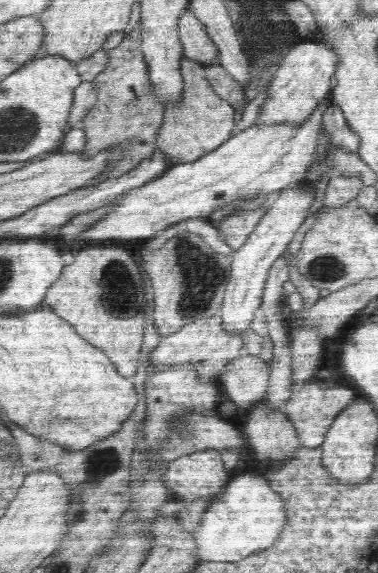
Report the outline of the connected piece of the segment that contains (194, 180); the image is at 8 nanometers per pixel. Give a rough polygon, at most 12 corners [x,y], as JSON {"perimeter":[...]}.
{"perimeter":[[254,125],[118,196],[80,241],[149,240],[301,181],[302,126]]}

